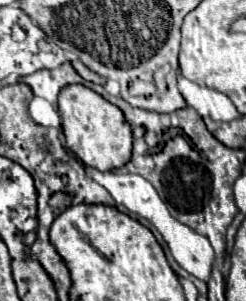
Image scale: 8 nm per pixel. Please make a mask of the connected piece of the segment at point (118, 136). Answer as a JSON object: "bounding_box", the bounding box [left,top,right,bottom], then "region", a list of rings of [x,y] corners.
{"bounding_box":[58,84,132,172],"region":[[[82,84],[62,88],[58,96],[58,110],[62,114],[62,132],[66,136],[66,148],[80,158],[84,166],[110,172],[122,168],[132,156],[132,130],[124,120],[120,108],[106,102],[102,96]]]}

